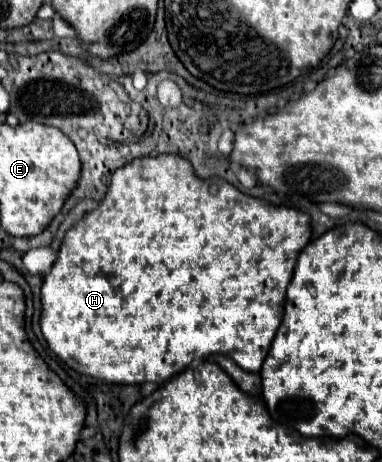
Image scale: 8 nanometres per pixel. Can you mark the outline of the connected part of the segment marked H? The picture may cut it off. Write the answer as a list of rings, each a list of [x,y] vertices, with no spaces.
[[[178,154],[136,158],[112,174],[112,184],[104,200],[100,202],[100,206],[86,212],[66,232],[58,250],[58,258],[52,270],[44,276],[42,290],[40,290],[42,336],[48,342],[48,348],[58,358],[62,358],[70,368],[110,384],[144,384],[144,382],[164,384],[174,374],[188,368],[194,360],[208,358],[212,354],[224,354],[232,358],[246,372],[260,372],[264,356],[268,354],[268,344],[272,344],[272,336],[276,334],[276,328],[280,326],[282,320],[284,292],[292,278],[296,258],[308,242],[310,242],[310,216],[306,212],[272,206],[264,200],[246,196],[222,178],[200,180],[194,176],[192,166]]]

